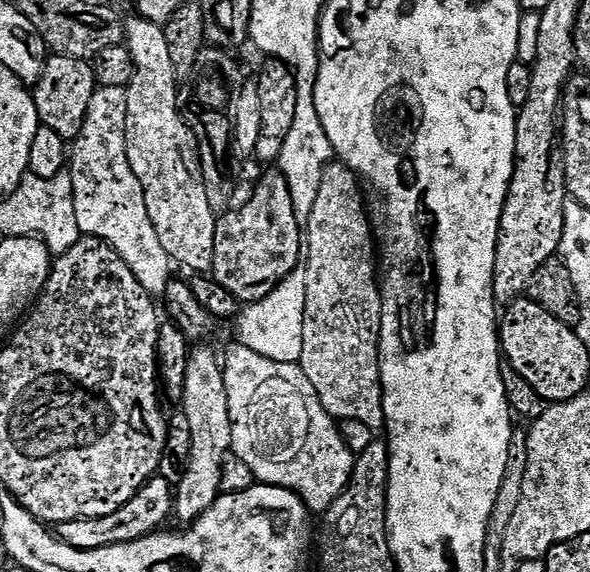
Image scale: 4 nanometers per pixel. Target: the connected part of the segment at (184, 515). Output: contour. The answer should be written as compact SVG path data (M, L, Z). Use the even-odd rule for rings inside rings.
M196 345L191 348L186 365L186 385L182 400L182 413L186 421L190 421L190 461L188 472L182 477L182 481L174 487L174 515L181 519L181 524L193 523L202 513L206 513L214 501L220 498L220 482L222 481L222 461L232 450L232 426L230 425L230 409L226 397L226 385L224 384L224 369L222 359L216 355L208 345Z

